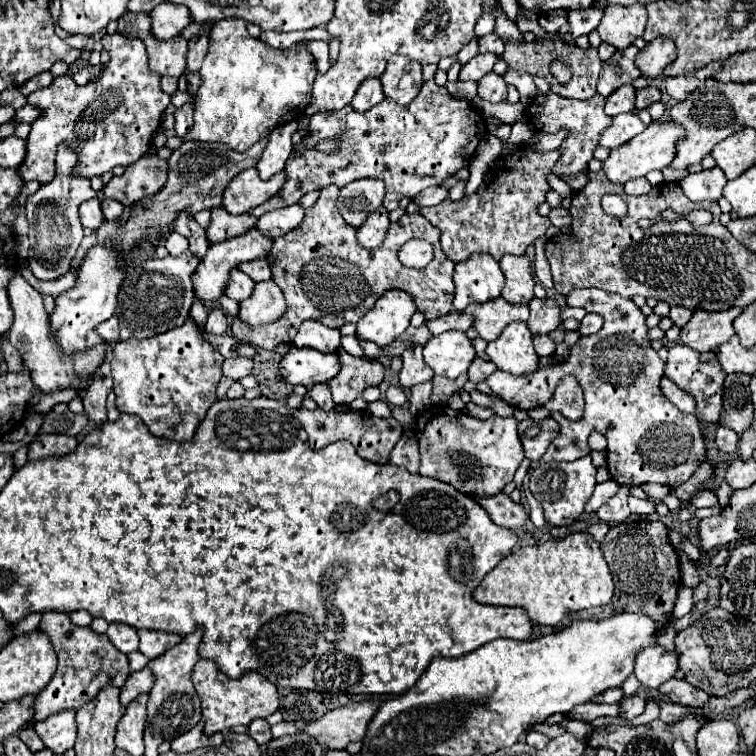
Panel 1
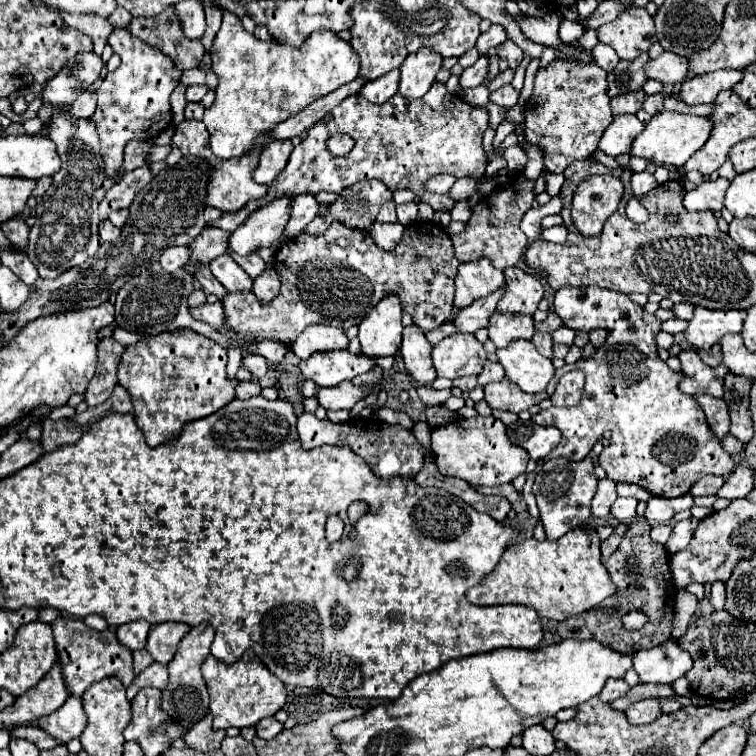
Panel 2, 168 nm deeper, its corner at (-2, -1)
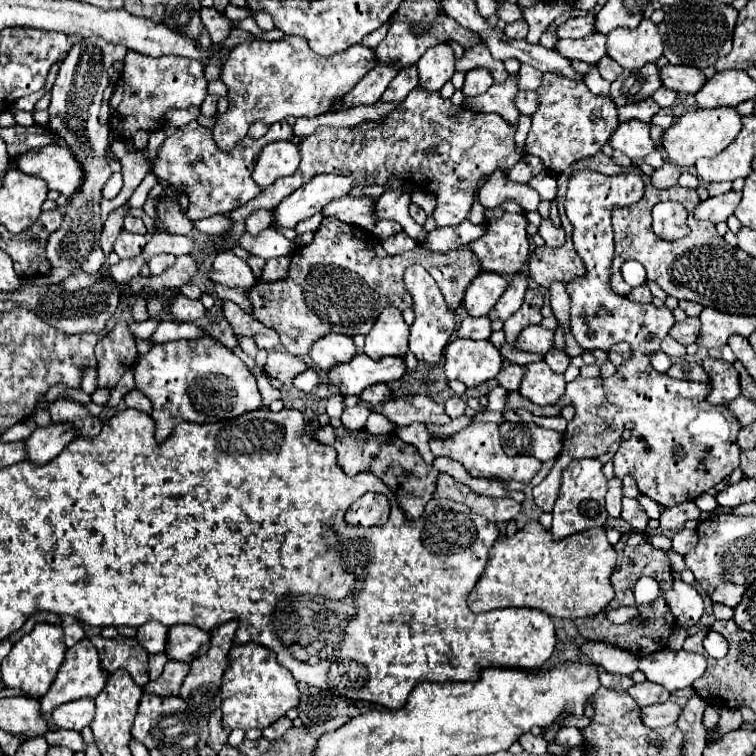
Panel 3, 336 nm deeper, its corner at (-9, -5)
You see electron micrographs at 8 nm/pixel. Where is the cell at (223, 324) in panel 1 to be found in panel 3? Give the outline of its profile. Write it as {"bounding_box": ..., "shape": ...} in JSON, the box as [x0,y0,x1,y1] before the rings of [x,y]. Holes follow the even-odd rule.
{"bounding_box":[170,295,208,321],"shape":[[[178,295],[178,297],[174,297],[174,301],[170,305],[170,313],[178,321],[198,321],[198,319],[204,319],[208,311],[200,301],[192,301],[184,295]]]}

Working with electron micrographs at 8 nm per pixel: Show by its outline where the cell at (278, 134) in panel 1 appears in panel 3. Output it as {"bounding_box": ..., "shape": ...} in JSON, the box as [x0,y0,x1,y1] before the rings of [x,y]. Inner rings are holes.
{"bounding_box":[252,141,300,187],"shape":[[[276,141],[272,145],[266,145],[266,149],[260,153],[252,179],[260,187],[268,187],[276,179],[292,175],[298,169],[298,163],[300,163],[298,145],[292,141]]]}

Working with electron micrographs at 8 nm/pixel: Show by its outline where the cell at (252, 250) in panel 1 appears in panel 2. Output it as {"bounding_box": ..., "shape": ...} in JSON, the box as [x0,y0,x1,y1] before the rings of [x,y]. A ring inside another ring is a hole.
{"bounding_box":[229,197,293,255],"shape":[[[277,197],[277,201],[271,201],[269,205],[257,209],[255,213],[249,215],[249,219],[231,235],[229,239],[229,253],[239,253],[239,255],[249,255],[255,253],[259,247],[271,247],[277,237],[285,229],[285,221],[289,221],[289,205],[293,197]]]}

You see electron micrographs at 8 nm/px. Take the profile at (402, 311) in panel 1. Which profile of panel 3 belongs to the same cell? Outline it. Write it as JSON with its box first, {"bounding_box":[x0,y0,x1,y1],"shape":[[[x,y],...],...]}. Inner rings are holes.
{"bounding_box":[364,307,408,359],"shape":[[[386,307],[370,333],[366,335],[364,353],[372,359],[382,359],[386,355],[404,355],[408,351],[408,325],[402,319],[402,311],[396,307]]]}

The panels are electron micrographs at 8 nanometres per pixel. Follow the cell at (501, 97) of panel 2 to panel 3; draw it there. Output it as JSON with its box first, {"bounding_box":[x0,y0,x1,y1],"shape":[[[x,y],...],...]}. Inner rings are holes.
{"bounding_box":[516,89,538,115],"shape":[[[520,89],[518,95],[516,95],[516,107],[518,107],[518,111],[520,111],[522,115],[532,115],[532,113],[536,111],[536,107],[538,107],[538,101],[536,101],[536,99],[538,99],[538,97],[536,97],[534,91],[524,91],[524,89]]]}

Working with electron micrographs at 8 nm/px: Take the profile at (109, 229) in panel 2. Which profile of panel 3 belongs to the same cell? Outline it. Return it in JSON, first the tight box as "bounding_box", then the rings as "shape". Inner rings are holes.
{"bounding_box":[114,231,146,259],"shape":[[[122,231],[114,243],[114,253],[120,257],[120,259],[128,259],[128,257],[136,257],[142,253],[146,245],[146,237],[144,235],[136,235],[136,233],[128,233],[128,231]]]}

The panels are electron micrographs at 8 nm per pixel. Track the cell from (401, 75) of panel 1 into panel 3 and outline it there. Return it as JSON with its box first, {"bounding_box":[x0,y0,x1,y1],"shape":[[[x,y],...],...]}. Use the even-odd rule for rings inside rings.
{"bounding_box":[418,45,454,91],"shape":[[[436,45],[424,53],[418,61],[418,77],[420,89],[424,91],[440,91],[442,85],[454,75],[454,53],[450,45]]]}

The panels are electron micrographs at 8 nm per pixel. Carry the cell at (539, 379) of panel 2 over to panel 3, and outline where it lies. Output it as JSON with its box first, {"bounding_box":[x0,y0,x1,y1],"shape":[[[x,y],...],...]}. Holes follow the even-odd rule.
{"bounding_box":[518,361,564,405],"shape":[[[536,361],[526,365],[526,373],[518,391],[538,405],[552,405],[564,395],[564,387],[564,375],[558,375],[548,369],[544,361]]]}

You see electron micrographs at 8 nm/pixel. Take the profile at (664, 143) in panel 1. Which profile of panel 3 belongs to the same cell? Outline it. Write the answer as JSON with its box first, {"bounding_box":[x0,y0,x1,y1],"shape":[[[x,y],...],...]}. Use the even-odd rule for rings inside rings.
{"bounding_box":[660,107,742,167],"shape":[[[720,107],[720,109],[694,109],[678,117],[674,125],[670,125],[660,139],[660,149],[666,151],[668,159],[676,167],[692,167],[702,157],[714,157],[724,151],[730,141],[742,129],[740,115],[734,107]]]}

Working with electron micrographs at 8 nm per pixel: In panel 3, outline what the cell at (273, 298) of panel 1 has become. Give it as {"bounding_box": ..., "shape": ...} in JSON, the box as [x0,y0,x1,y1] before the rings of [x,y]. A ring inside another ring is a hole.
{"bounding_box":[260,255,290,283],"shape":[[[290,255],[282,259],[268,259],[264,265],[264,271],[260,275],[262,283],[274,283],[282,281],[288,275],[288,265],[290,265]]]}

